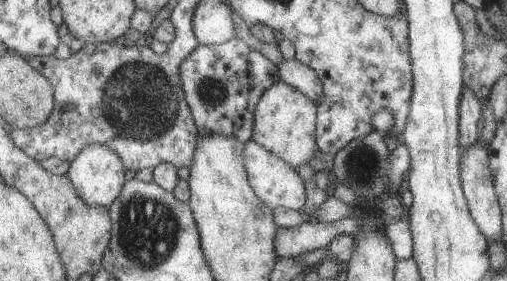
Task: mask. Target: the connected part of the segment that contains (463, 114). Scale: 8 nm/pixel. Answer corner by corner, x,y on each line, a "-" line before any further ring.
464,86
461,91
458,112
459,144
462,150
478,140
480,131
476,127
476,121
480,119
481,111
481,101
468,86

